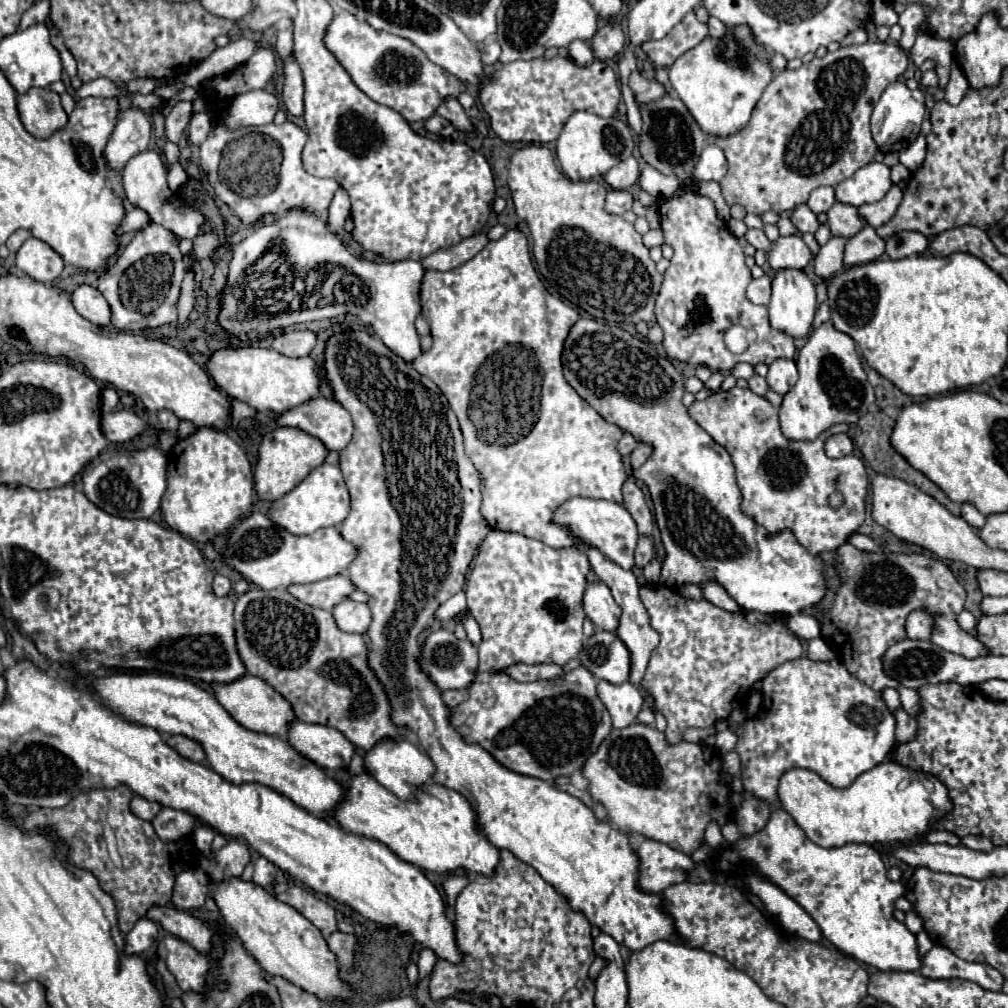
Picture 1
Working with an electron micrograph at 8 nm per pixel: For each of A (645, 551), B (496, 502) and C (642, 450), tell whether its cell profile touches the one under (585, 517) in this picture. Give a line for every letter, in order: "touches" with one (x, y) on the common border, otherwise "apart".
A: touches (634, 551)
B: touches (581, 539)
C: apart

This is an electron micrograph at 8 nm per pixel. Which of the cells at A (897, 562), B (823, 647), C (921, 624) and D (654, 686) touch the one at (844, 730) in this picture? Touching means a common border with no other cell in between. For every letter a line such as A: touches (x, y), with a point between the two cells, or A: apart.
A: touches (857, 677)
B: touches (819, 660)
C: apart
D: touches (783, 663)

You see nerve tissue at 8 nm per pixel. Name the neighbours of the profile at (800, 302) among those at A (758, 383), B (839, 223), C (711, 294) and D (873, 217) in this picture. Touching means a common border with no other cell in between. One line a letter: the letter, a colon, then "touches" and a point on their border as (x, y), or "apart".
A: apart
B: apart
C: touches (774, 327)
D: apart

